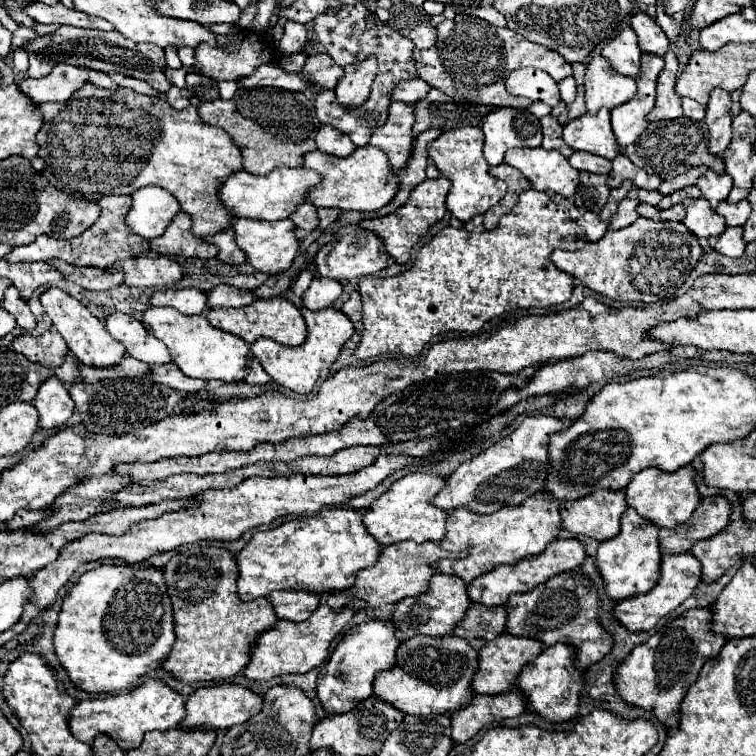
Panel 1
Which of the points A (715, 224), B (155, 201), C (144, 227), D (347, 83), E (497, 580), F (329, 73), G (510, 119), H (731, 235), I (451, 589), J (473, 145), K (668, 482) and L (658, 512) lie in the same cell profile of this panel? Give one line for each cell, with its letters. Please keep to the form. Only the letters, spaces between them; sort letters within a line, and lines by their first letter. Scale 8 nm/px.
A
B C
D
E
F
G
H
I
J
K L

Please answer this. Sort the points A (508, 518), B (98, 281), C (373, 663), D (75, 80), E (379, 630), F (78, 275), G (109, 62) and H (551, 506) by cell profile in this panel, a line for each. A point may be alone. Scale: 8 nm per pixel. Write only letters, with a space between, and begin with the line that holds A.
A H
B F
C E
D
G

